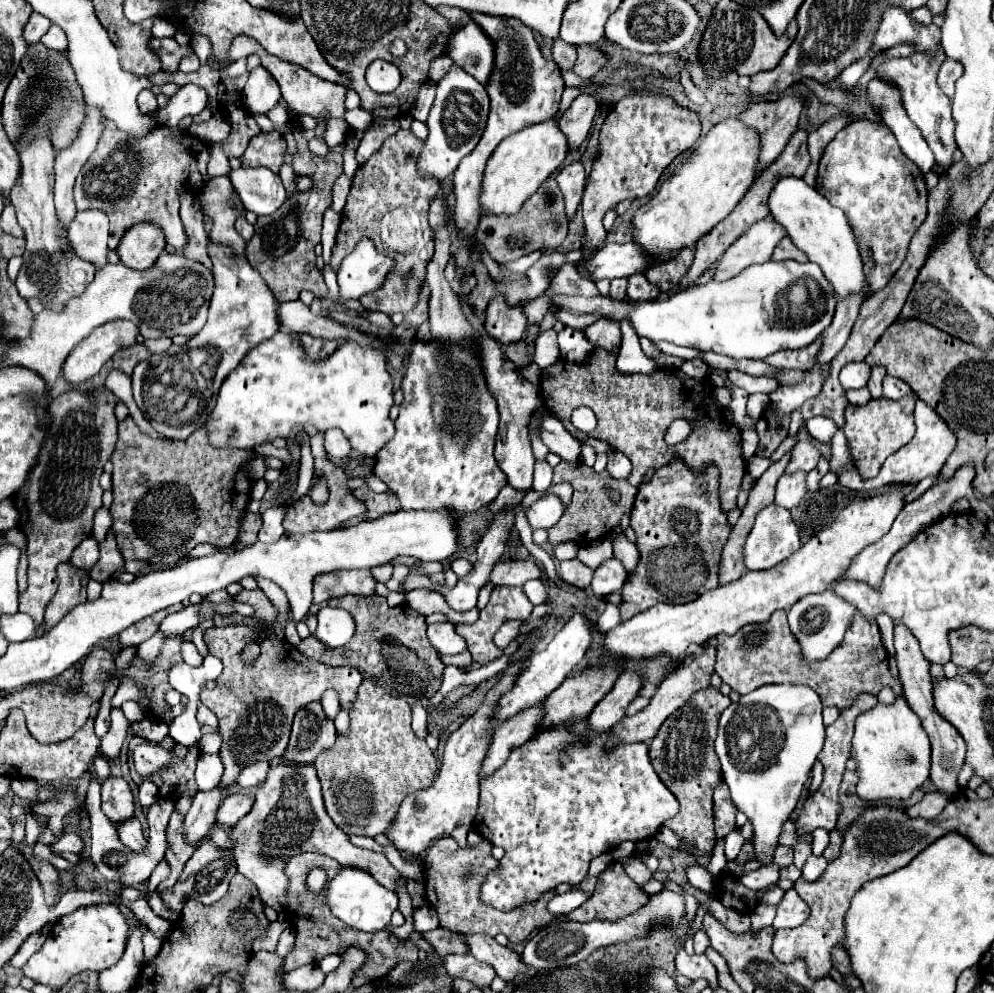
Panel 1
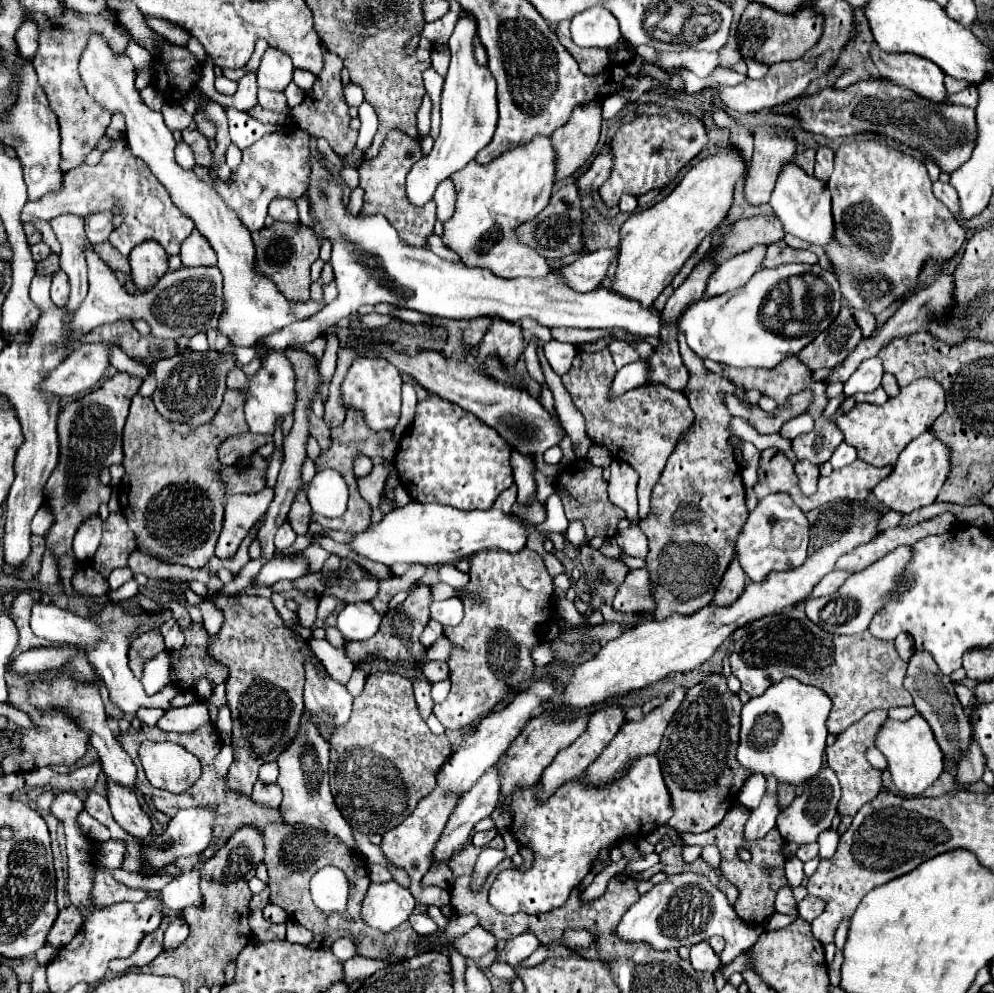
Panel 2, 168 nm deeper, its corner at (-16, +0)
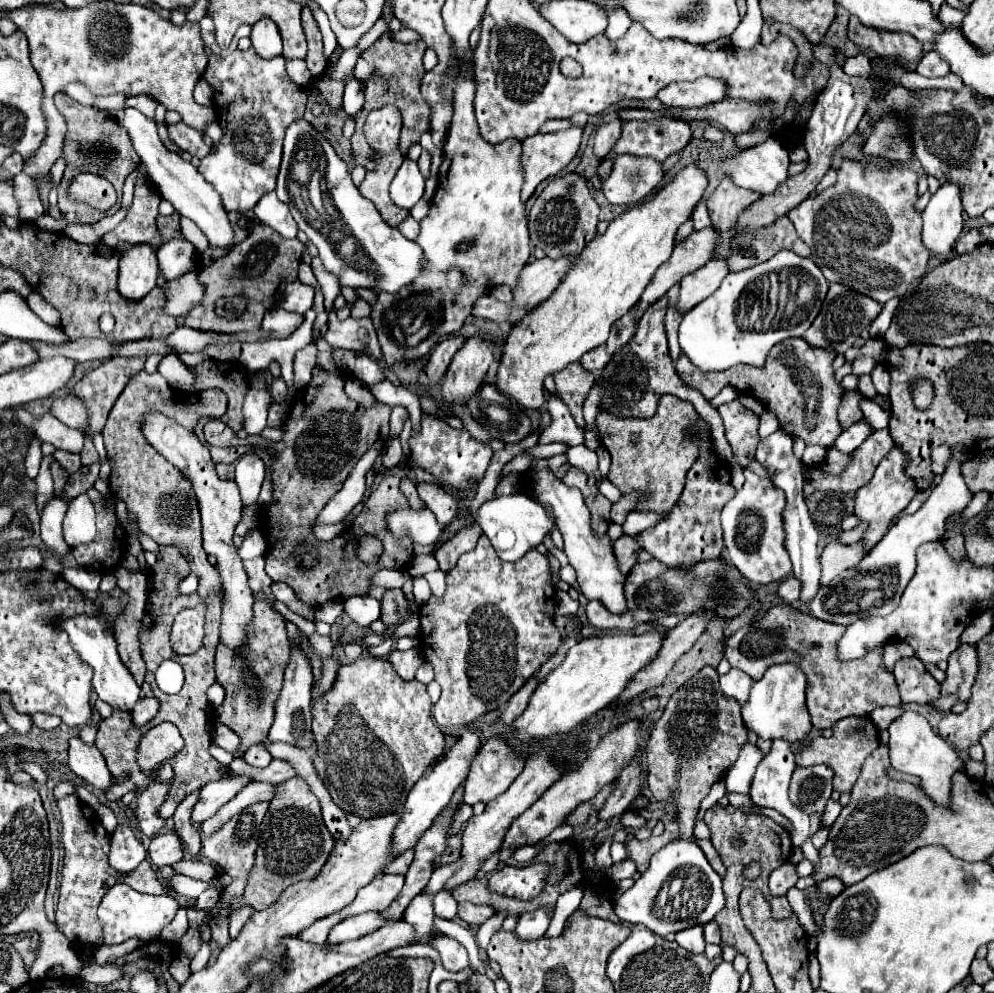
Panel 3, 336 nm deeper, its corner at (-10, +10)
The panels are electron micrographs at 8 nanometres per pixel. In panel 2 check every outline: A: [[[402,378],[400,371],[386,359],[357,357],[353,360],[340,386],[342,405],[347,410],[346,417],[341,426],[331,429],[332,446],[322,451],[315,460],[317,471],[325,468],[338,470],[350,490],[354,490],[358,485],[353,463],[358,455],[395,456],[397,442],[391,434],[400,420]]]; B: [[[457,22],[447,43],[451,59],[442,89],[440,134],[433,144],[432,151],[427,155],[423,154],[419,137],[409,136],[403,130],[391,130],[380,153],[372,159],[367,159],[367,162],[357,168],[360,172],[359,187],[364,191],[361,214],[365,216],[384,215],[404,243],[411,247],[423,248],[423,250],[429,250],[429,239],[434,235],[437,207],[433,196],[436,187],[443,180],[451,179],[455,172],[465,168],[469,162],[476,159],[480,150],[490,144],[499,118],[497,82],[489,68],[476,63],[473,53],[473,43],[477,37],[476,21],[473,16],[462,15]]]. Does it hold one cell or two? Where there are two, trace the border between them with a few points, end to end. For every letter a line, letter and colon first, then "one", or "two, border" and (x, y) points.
A: two, border (347, 411), (350, 408), (357, 410), (372, 431), (391, 433)
B: two, border (424, 154), (407, 173), (404, 191), (405, 196), (414, 206), (420, 206), (432, 199)

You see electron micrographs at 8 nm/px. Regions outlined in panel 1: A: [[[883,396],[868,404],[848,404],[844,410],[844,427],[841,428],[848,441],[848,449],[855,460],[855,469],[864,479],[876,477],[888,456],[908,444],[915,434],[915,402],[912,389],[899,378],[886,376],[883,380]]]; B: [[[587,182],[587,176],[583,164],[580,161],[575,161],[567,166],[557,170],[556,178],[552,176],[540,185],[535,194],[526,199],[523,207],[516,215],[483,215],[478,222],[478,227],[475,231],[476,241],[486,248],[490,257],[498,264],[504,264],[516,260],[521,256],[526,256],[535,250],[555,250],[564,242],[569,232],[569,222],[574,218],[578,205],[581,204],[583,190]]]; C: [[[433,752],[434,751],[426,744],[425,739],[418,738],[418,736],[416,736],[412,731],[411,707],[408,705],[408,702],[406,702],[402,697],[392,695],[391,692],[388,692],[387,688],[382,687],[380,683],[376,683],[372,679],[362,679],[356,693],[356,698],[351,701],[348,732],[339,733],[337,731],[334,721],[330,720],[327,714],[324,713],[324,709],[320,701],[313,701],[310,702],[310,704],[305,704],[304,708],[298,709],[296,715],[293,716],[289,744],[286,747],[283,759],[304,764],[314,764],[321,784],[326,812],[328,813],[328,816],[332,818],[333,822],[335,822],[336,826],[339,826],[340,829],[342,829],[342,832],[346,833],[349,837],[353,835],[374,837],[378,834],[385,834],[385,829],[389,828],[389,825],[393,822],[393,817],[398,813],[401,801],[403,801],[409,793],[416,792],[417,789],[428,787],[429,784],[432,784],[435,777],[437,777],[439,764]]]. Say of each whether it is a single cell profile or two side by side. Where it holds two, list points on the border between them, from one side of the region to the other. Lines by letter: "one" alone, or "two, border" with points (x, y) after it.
A: two, border (912, 394), (908, 393), (897, 399), (883, 397)
B: two, border (555, 178), (562, 194), (564, 213), (568, 223)
C: two, border (338, 732), (331, 746), (325, 748), (315, 758), (314, 762)

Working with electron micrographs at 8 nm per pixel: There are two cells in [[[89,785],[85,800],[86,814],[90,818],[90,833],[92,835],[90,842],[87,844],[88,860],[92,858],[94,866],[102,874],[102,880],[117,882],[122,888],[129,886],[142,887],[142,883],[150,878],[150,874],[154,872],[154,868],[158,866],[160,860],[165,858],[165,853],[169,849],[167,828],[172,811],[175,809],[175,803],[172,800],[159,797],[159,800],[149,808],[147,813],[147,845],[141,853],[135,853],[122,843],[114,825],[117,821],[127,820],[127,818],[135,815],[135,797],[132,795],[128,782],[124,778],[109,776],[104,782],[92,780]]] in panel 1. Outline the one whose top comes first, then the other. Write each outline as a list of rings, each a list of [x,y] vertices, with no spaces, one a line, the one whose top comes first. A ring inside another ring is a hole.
[[[109,776],[101,782],[101,809],[113,824],[134,817],[135,797],[124,778]]]
[[[92,780],[89,785],[85,800],[86,814],[90,818],[90,833],[92,835],[90,842],[87,844],[88,860],[92,858],[94,866],[102,874],[102,880],[117,882],[122,888],[129,886],[142,887],[142,883],[150,878],[150,874],[154,872],[154,868],[158,866],[160,860],[165,858],[165,853],[169,849],[167,828],[169,827],[172,811],[175,809],[175,803],[172,800],[159,797],[159,800],[149,808],[147,813],[147,845],[145,845],[141,853],[135,853],[122,843],[118,837],[115,825],[106,817],[106,813],[101,809],[101,781]]]

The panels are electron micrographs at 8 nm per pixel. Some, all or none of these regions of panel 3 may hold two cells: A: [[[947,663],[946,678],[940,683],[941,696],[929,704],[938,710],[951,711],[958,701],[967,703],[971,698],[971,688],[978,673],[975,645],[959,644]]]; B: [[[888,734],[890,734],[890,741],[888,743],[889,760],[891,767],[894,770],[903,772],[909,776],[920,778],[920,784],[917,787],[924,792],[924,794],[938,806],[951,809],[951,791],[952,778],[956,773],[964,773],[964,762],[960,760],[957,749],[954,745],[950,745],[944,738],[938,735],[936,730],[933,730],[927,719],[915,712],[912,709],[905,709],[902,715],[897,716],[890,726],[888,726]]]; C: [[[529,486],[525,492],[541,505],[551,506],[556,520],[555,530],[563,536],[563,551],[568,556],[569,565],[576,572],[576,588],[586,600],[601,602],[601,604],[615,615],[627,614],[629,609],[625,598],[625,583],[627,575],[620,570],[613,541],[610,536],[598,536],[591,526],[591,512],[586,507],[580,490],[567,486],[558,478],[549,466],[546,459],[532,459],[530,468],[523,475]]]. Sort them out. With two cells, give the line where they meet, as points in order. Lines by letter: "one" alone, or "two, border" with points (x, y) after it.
A: one
B: one
C: one

